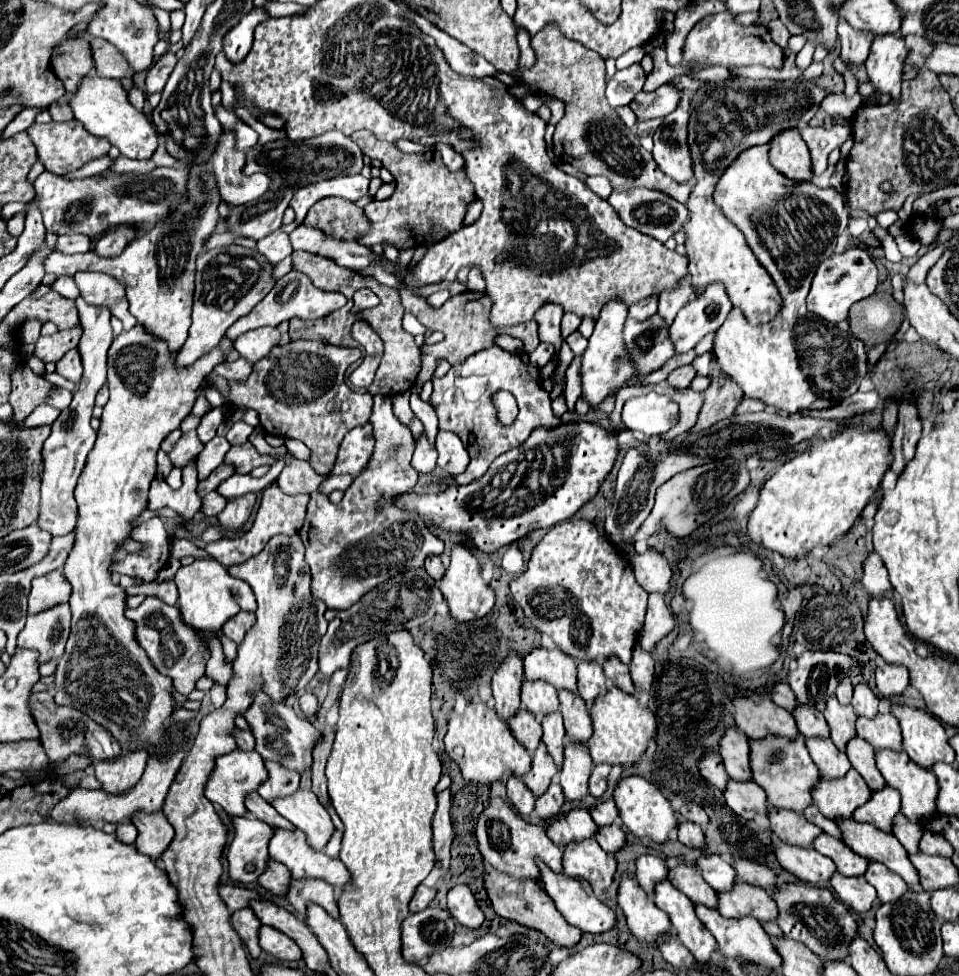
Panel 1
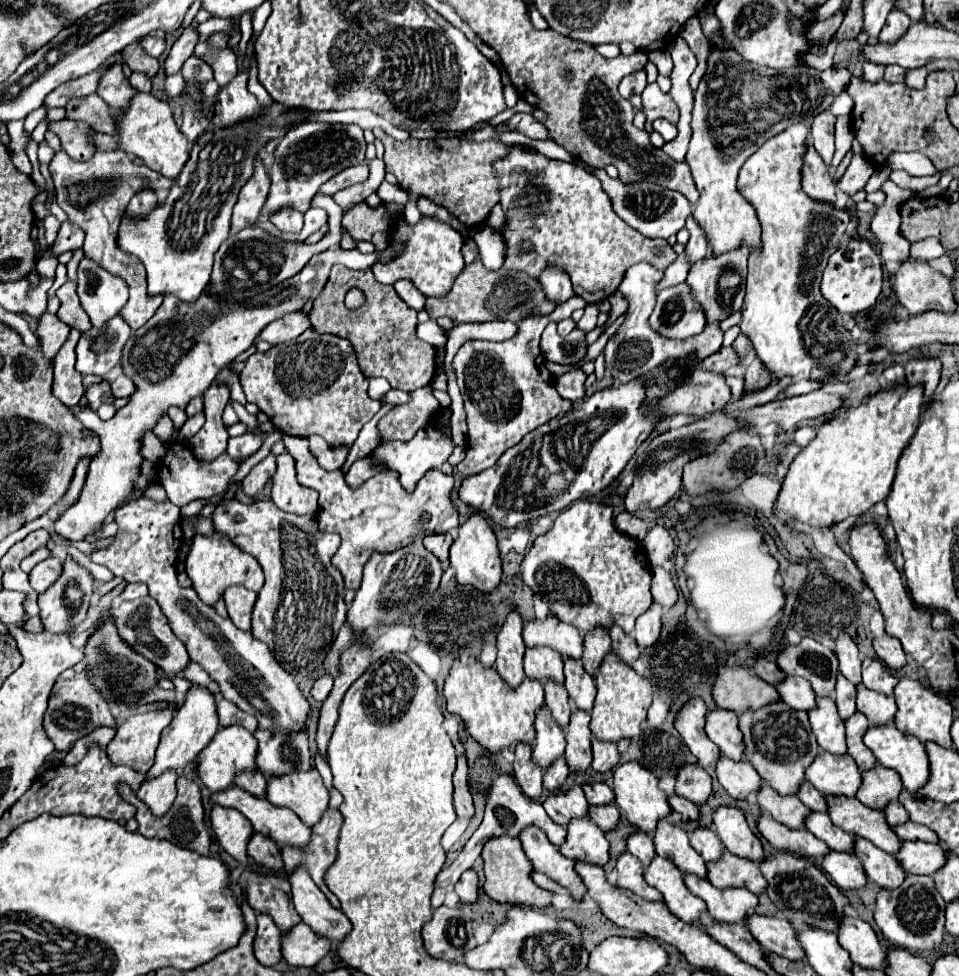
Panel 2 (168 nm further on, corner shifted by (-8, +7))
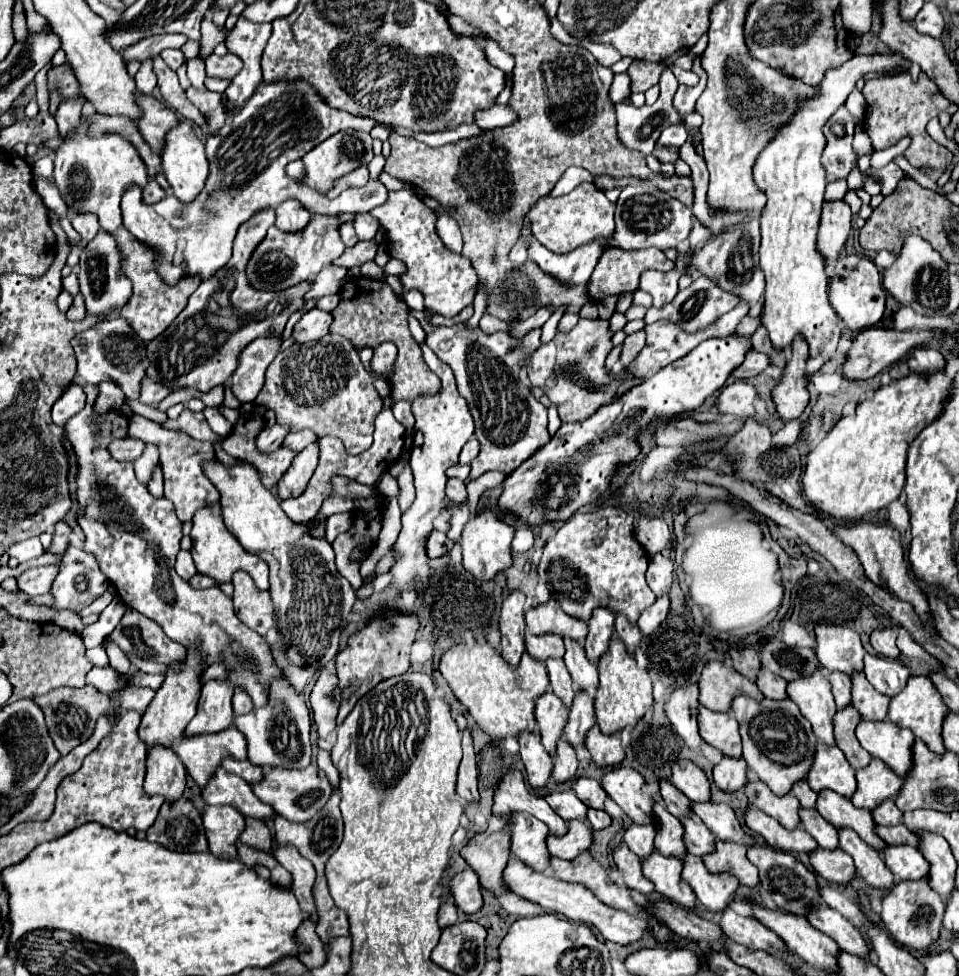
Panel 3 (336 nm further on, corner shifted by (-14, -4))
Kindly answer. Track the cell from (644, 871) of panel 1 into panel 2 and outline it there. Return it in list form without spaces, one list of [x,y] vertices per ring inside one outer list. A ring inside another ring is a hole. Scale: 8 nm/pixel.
[[[642,830],[628,836],[628,852],[632,852],[642,864],[648,864],[648,860],[652,860],[652,856],[656,854],[652,838]]]

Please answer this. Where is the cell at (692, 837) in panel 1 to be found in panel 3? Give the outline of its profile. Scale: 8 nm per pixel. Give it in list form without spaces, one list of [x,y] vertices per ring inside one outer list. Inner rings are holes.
[[[662,781],[662,783],[660,783],[660,795],[662,795],[664,803],[666,803],[666,809],[668,809],[674,817],[682,819],[682,817],[686,817],[686,813],[690,813],[690,801],[688,801],[686,795],[682,795],[672,783]]]

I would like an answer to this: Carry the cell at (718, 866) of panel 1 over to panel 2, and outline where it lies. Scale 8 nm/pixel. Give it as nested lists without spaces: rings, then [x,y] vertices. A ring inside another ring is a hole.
[[[698,826],[694,828],[694,832],[690,834],[690,846],[708,862],[708,860],[718,860],[720,852],[724,850],[724,846],[720,844],[720,838],[716,836],[716,832],[712,832],[710,828]]]

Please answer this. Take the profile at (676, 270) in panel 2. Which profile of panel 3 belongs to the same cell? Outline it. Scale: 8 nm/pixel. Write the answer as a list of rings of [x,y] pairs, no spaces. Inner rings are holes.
[[[694,221],[692,233],[690,233],[690,237],[688,237],[688,241],[690,241],[690,249],[694,249],[694,251],[702,249],[710,237],[712,237],[712,235],[708,233],[708,229],[702,227],[698,221]]]

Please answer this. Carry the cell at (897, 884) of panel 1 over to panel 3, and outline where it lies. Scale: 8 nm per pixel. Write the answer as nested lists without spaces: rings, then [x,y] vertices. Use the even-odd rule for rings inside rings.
[[[840,829],[840,849],[850,853],[856,865],[856,871],[870,887],[876,889],[892,889],[894,887],[894,875],[886,867],[882,855],[866,845],[854,831]]]

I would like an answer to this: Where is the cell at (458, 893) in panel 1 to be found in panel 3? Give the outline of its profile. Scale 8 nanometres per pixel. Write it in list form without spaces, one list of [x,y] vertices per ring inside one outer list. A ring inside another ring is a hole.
[[[466,869],[466,871],[458,873],[452,879],[450,893],[456,899],[458,909],[462,909],[466,915],[478,913],[482,909],[482,891],[480,891],[478,875],[474,869]]]

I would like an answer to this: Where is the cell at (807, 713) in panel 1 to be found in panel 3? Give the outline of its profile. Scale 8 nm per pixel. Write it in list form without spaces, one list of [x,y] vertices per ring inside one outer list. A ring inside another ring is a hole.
[[[762,669],[760,675],[758,675],[756,685],[758,685],[758,689],[764,693],[764,697],[768,697],[768,699],[774,699],[774,701],[788,699],[788,693],[786,693],[788,681],[782,679],[780,675],[774,675],[774,673]]]

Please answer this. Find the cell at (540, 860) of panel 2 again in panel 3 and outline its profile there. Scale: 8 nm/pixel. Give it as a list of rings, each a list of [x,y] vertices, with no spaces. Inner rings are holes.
[[[526,813],[514,815],[512,821],[514,821],[514,829],[510,831],[512,855],[522,859],[522,863],[526,863],[528,867],[534,867],[534,871],[546,871],[552,859],[546,849],[548,827]]]

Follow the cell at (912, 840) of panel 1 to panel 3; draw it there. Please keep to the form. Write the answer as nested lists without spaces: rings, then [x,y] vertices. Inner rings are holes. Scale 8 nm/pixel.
[[[892,799],[884,801],[882,805],[878,805],[878,807],[872,811],[872,817],[874,817],[874,821],[876,821],[878,825],[886,825],[886,827],[902,823],[902,811],[898,811],[898,807],[894,805]]]

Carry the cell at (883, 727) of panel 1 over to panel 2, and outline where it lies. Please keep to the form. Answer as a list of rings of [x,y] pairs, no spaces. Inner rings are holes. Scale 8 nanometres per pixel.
[[[856,684],[858,690],[858,710],[864,712],[864,716],[868,716],[868,720],[872,724],[890,724],[894,722],[894,714],[896,714],[896,704],[894,704],[894,696],[886,696],[874,690],[864,688],[864,684]]]

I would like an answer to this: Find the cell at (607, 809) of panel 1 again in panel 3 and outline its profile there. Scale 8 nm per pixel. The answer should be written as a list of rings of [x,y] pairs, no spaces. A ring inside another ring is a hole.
[[[578,779],[572,789],[574,789],[576,797],[578,797],[586,807],[604,809],[604,801],[608,799],[608,795],[606,795],[606,791],[602,789],[602,785],[600,785],[596,779]]]

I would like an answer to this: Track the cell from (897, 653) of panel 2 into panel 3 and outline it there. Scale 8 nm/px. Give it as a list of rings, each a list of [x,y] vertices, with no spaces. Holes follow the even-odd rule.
[[[876,629],[870,635],[870,643],[876,649],[878,655],[882,657],[890,657],[890,659],[898,659],[900,657],[900,649],[896,647],[896,631],[892,629]]]

